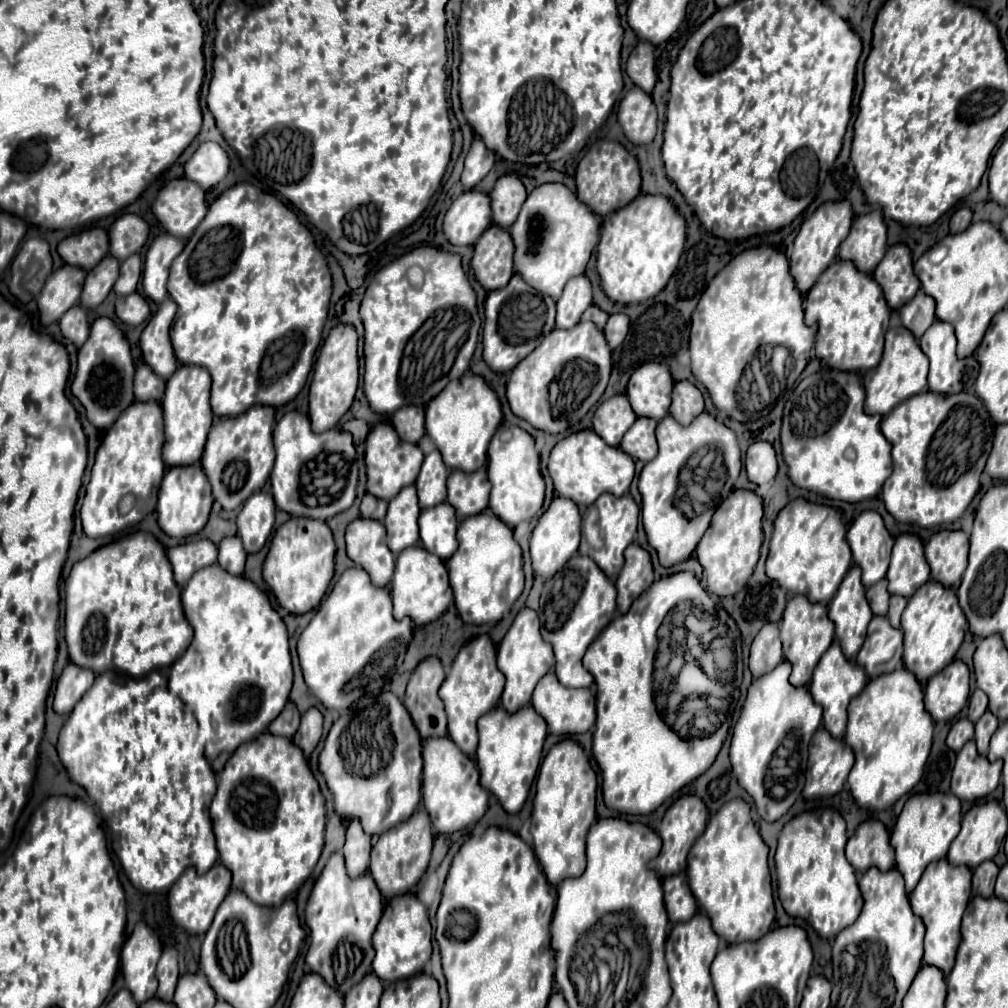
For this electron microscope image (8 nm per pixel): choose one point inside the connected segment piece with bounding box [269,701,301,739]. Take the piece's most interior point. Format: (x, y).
(286, 725)

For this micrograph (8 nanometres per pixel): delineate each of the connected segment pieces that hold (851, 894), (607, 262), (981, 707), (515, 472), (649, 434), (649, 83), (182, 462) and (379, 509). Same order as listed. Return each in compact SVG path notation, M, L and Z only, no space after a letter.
M825 809L815 815L803 813L787 823L781 831L775 853L779 899L785 911L791 917L809 921L823 939L833 939L839 931L853 925L863 907L857 887L857 871L845 859L845 843L845 821L837 811Z
M639 195L627 207L607 215L597 247L597 271L605 295L621 305L641 303L665 289L685 247L685 219L663 195Z
M975 689L975 693L971 695L969 701L969 709L967 709L967 719L969 721L979 721L979 717L987 711L987 695L981 689Z
M503 423L489 445L489 465L487 465L491 489L489 509L507 527L517 527L523 521L531 521L545 501L545 481L539 467L539 453L535 449L533 437L513 425Z
M639 417L633 427L625 433L621 441L621 451L627 453L633 459L639 459L643 463L657 457L657 441L655 441L655 419Z
M637 43L637 47L633 49L633 55L629 55L625 71L637 87L641 87L645 93L651 93L655 83L657 83L653 45Z
M181 365L167 381L167 391L161 407L165 417L163 459L169 467L189 467L193 463L199 463L213 421L209 405L209 387L211 387L209 373L203 367L193 365Z
M365 495L361 501L361 517L363 519L377 519L383 521L385 519L385 511L387 511L387 501L377 499L373 495Z

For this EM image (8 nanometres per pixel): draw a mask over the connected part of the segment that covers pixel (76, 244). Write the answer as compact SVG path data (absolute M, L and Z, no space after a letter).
M95 227L63 239L57 251L65 265L91 271L109 253L109 239L103 229Z

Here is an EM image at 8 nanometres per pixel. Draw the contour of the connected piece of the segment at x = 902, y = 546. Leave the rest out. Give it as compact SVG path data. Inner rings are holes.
M899 535L893 545L887 571L889 593L911 597L917 587L929 581L929 565L923 555L923 543L915 535Z

